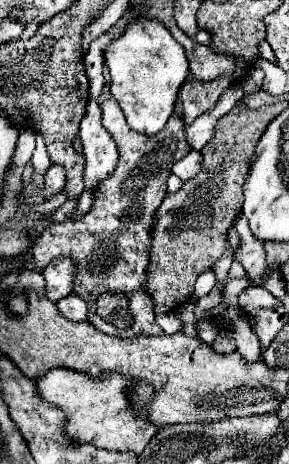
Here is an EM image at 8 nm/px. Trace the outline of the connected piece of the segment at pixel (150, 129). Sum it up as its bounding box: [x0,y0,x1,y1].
[104,18,190,136]

